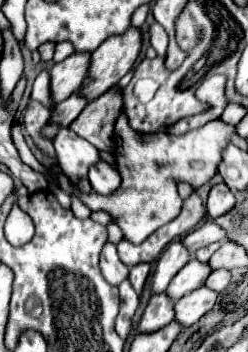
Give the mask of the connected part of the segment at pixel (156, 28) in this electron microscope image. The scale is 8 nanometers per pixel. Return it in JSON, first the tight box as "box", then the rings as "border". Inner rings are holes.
{"box":[149,22,169,58],"border":[[[155,22],[155,24],[151,26],[151,30],[149,30],[149,38],[151,38],[151,46],[157,50],[157,56],[165,58],[165,54],[167,54],[167,44],[169,44],[169,36],[167,36],[167,32],[163,30],[163,26]]]}

